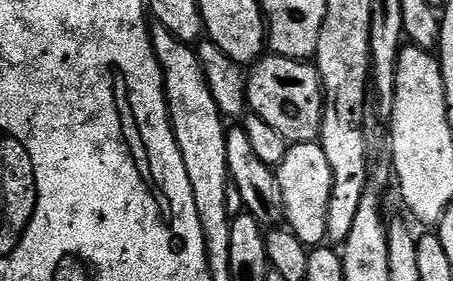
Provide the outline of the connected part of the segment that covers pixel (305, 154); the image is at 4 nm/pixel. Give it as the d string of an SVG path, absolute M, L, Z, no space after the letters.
M318 141L296 142L288 145L285 160L275 170L277 184L281 184L281 200L283 216L291 233L308 248L318 248L327 242L327 221L329 220L329 200L333 192L333 168L329 168L329 160L325 156L322 145Z

